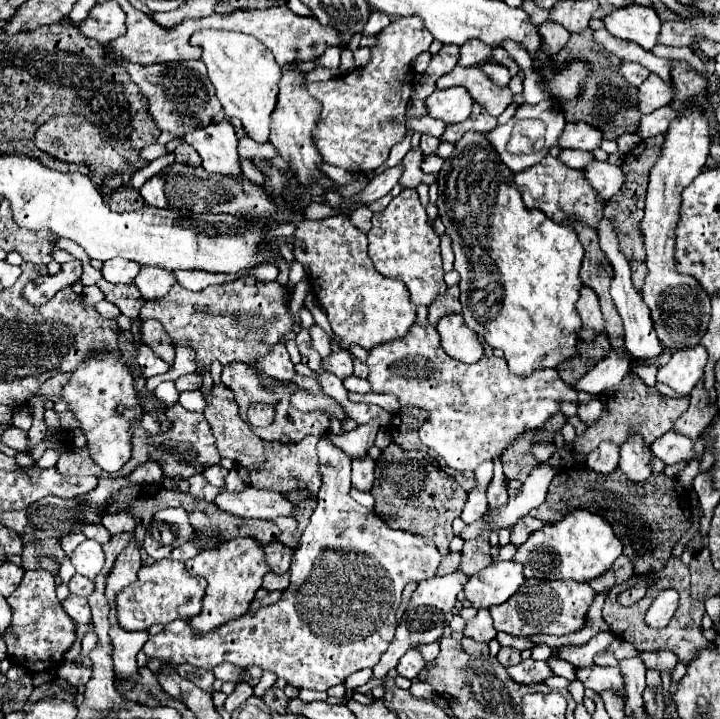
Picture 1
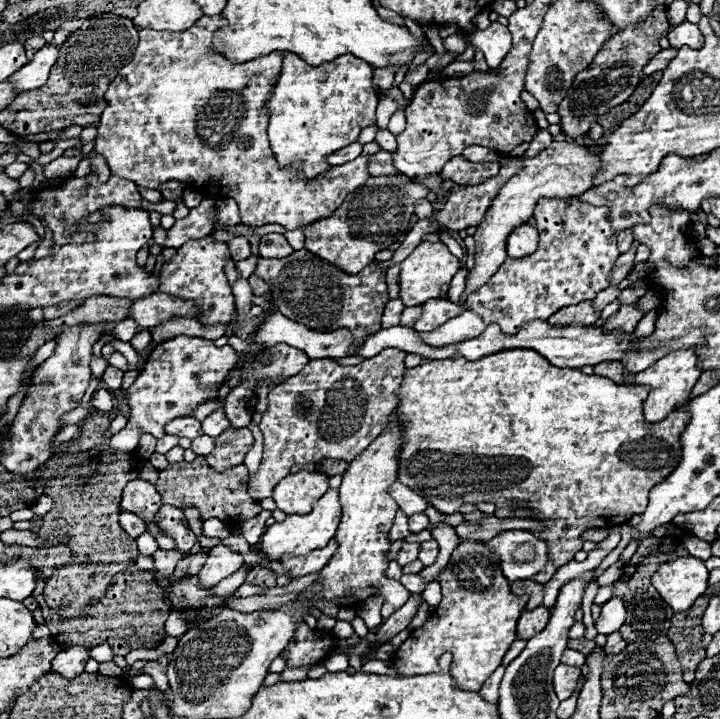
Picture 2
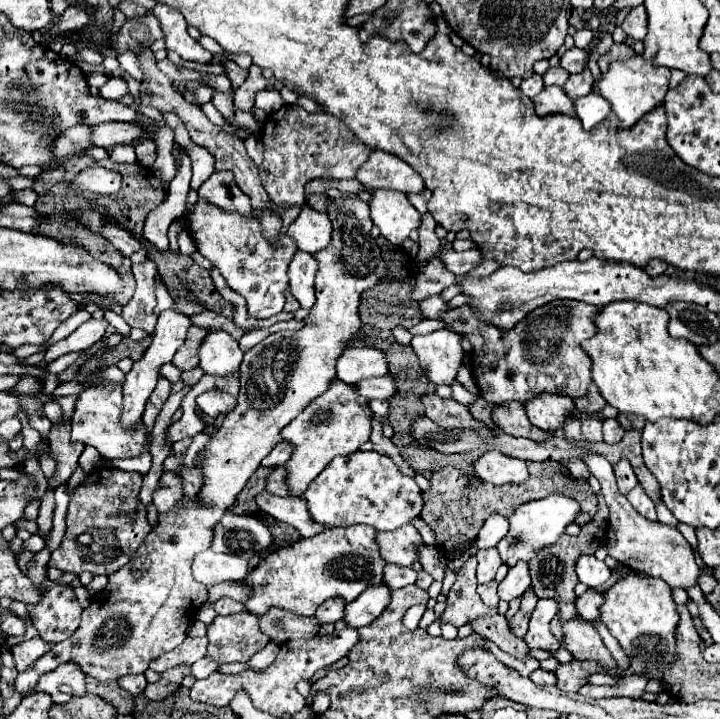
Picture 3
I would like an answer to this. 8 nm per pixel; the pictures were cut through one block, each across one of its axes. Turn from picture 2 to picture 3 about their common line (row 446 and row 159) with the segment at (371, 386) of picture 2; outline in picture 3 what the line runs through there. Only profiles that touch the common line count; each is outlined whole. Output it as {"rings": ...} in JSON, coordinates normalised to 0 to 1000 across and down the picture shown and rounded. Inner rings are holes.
{"rings":[[[394,145],[386,156],[369,164],[364,175],[364,200],[367,200],[367,225],[358,234],[361,250],[375,278],[392,289],[422,284],[417,281],[417,275],[422,275],[422,259],[436,248],[492,248],[494,236],[511,223],[517,211],[481,178],[481,172],[475,172],[472,164],[464,164],[461,159],[431,159],[414,145]]]}

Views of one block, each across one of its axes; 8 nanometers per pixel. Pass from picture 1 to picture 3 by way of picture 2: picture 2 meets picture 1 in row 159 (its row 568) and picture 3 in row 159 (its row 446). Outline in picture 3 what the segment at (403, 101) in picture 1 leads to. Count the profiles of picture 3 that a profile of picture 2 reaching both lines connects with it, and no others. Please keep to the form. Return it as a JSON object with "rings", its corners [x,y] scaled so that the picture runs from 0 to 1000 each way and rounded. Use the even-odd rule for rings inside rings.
{"rings":[[[519,209],[514,220],[506,225],[506,231],[500,231],[494,250],[503,253],[511,264],[539,261],[561,270],[589,264],[589,250],[581,245],[575,234],[569,234],[556,220],[525,209]]]}

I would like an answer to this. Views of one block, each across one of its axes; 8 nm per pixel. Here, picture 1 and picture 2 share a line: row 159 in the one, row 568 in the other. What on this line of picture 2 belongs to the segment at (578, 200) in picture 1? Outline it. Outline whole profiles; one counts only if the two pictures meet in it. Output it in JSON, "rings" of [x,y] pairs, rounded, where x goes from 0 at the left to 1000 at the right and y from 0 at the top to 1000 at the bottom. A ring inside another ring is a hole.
{"rings":[[[714,484],[714,487],[694,487],[686,492],[678,492],[661,503],[650,503],[642,495],[633,498],[619,498],[619,501],[592,501],[583,509],[564,512],[556,540],[550,545],[553,562],[547,567],[547,576],[556,587],[558,595],[558,623],[553,634],[553,670],[569,676],[578,687],[583,687],[597,704],[611,709],[614,715],[636,715],[639,704],[644,701],[667,701],[667,698],[686,698],[689,701],[689,718],[692,720],[706,720],[711,709],[719,704],[708,704],[706,698],[722,695],[733,698],[733,707],[742,712],[739,720],[747,723],[764,723],[756,726],[758,737],[747,740],[744,745],[758,751],[761,757],[761,784],[742,801],[747,812],[758,812],[769,796],[797,779],[797,771],[808,765],[808,740],[817,734],[847,734],[850,729],[867,729],[872,726],[881,715],[892,715],[900,701],[900,684],[906,676],[919,670],[931,656],[939,651],[944,640],[944,604],[953,592],[956,584],[956,567],[947,565],[947,570],[939,570],[933,579],[925,579],[925,584],[914,590],[897,590],[894,576],[892,576],[892,556],[897,554],[897,540],[892,537],[878,537],[878,534],[853,534],[850,529],[836,529],[833,523],[817,523],[808,520],[806,515],[797,512],[775,512],[767,509],[758,498],[753,498],[747,490],[733,487],[733,484]]]}

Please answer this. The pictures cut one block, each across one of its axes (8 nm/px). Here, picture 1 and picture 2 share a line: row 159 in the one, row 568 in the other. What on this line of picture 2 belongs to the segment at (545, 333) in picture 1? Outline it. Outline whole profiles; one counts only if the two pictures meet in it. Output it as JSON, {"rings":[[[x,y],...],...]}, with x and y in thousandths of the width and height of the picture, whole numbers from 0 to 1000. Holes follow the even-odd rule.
{"rings":[[[642,751],[636,762],[628,768],[628,782],[619,790],[619,796],[611,804],[614,815],[614,837],[603,846],[600,857],[592,862],[589,871],[569,879],[569,887],[547,907],[544,924],[553,935],[553,940],[578,940],[578,937],[597,937],[606,929],[608,915],[617,907],[631,910],[628,924],[628,946],[639,960],[647,962],[664,962],[675,943],[697,924],[700,910],[706,907],[708,896],[717,890],[717,865],[733,837],[731,829],[714,829],[708,823],[708,809],[694,793],[694,779],[689,771],[683,771],[681,762],[672,759],[672,754],[656,754]]]}

